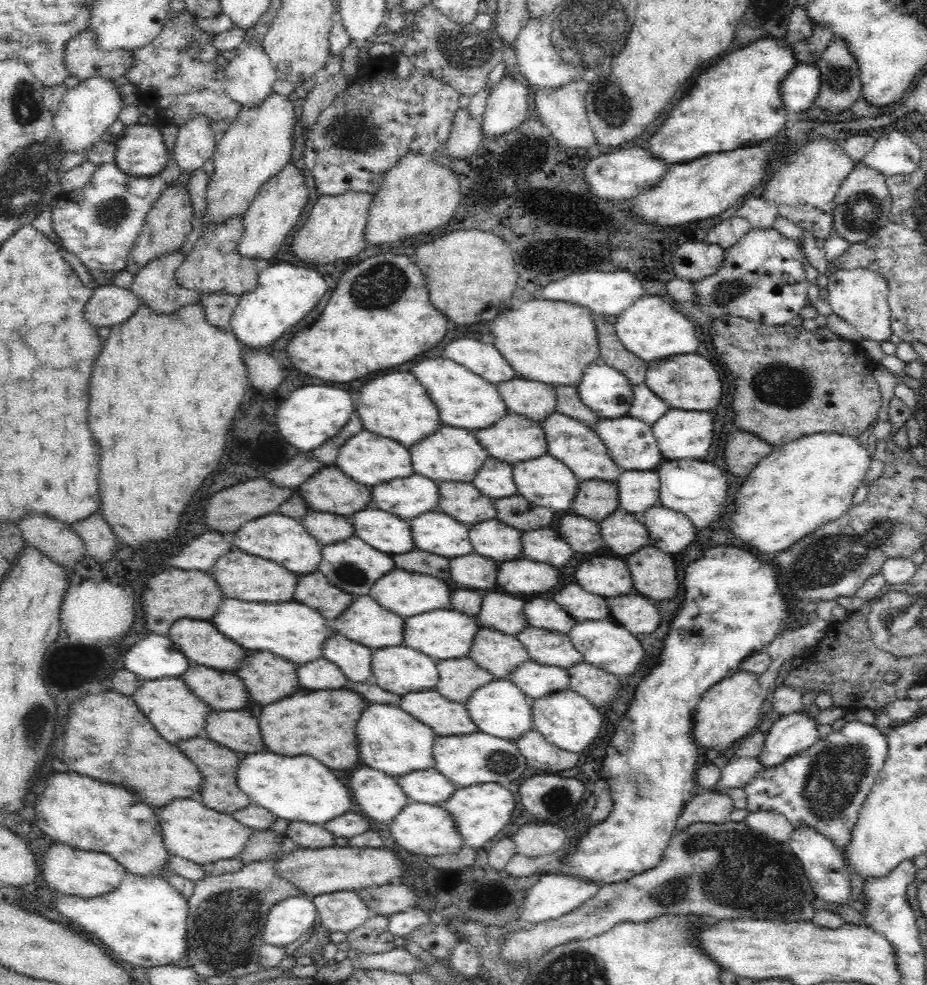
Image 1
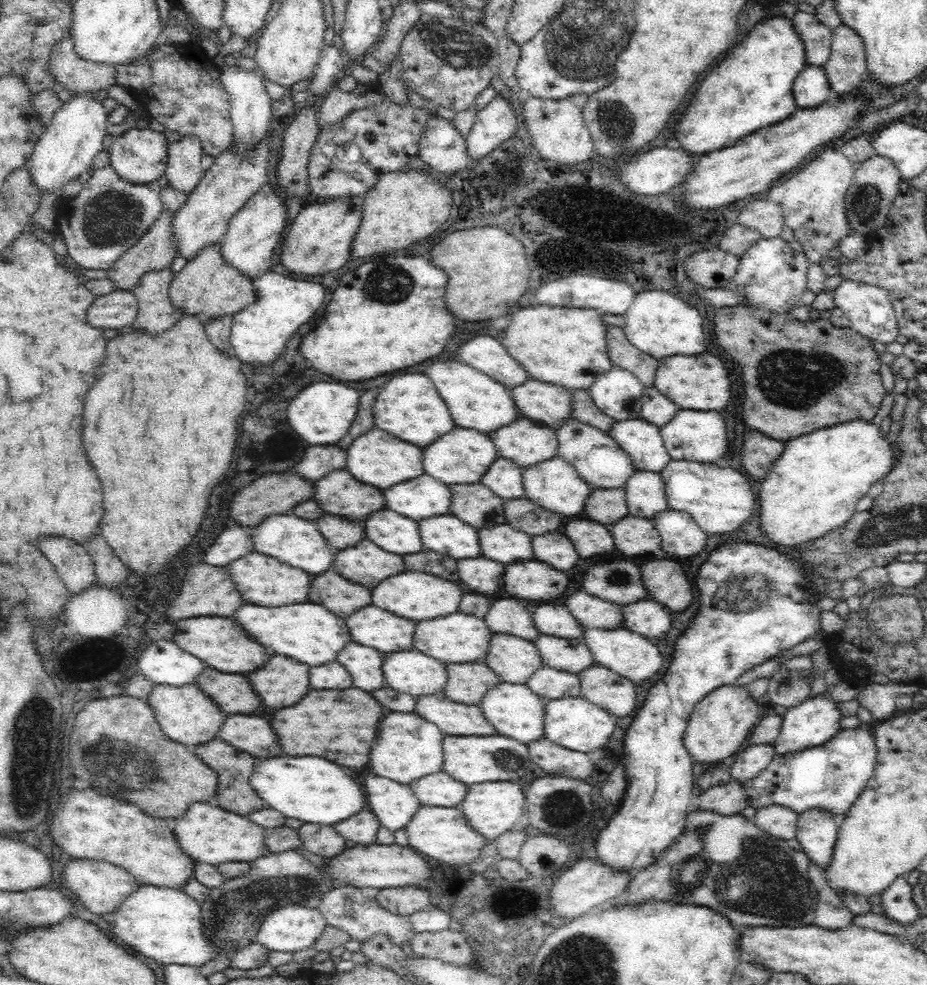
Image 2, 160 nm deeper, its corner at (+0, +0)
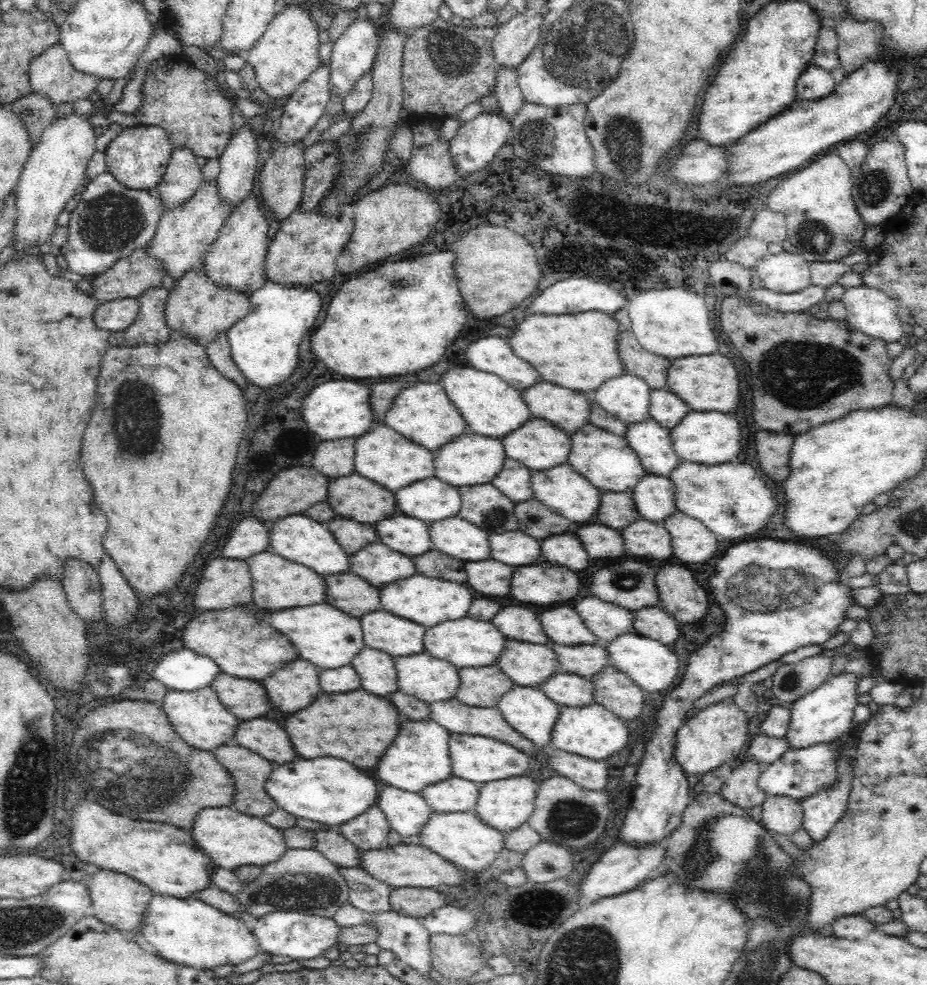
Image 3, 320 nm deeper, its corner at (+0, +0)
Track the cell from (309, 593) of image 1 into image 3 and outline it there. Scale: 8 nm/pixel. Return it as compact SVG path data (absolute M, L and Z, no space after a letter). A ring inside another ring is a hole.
M350 572L323 577L325 602L359 619L363 614L381 608L379 589Z

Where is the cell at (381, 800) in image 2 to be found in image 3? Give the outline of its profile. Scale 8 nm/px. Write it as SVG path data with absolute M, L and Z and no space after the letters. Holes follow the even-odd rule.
M390 784L379 789L375 806L384 813L389 827L402 837L416 836L432 814L421 794Z

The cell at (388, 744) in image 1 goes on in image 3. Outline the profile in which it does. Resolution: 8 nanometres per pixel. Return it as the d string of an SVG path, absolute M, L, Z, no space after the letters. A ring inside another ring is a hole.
M401 718L394 744L378 760L378 779L395 788L420 794L422 788L452 777L448 751L449 732L432 719Z

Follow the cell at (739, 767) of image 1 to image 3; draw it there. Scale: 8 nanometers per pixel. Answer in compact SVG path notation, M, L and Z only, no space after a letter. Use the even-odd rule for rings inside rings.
M763 734L750 737L750 746L744 751L742 756L744 763L754 763L756 765L770 765L779 760L789 749L784 738L770 738Z

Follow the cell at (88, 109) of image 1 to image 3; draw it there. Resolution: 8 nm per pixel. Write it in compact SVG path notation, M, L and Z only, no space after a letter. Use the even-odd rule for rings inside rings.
M94 112L54 119L32 147L28 160L19 176L15 192L18 203L18 220L11 241L15 251L28 252L32 246L50 244L57 227L56 220L66 204L76 198L86 175L88 164L96 152L96 134L90 117Z

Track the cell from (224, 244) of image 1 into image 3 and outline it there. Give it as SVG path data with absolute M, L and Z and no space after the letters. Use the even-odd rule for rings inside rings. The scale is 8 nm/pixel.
M203 263L174 282L165 306L165 317L172 334L193 336L199 342L212 341L220 332L245 317L251 308L250 296L230 285L218 285L208 276Z

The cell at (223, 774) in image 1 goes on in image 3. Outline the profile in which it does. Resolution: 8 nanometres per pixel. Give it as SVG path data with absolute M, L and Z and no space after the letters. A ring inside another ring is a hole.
M224 744L212 751L212 755L228 772L232 783L234 783L231 796L231 807L233 809L245 816L258 817L260 819L277 809L275 802L267 795L264 789L264 784L266 784L266 779L270 776L272 768L270 762L263 760L258 754L237 745Z

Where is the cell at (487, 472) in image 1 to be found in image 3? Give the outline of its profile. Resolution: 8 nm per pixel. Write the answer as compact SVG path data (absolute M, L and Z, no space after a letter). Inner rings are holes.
M506 457L501 471L491 483L513 503L522 502L533 498L530 486L531 471L518 461Z

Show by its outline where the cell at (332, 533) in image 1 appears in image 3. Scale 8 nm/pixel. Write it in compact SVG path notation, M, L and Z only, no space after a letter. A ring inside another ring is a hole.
M336 518L336 520L329 520L324 525L328 532L334 536L334 540L338 544L342 544L342 550L346 554L354 554L358 548L362 548L370 542L376 542L376 534L370 524L358 524L354 520Z

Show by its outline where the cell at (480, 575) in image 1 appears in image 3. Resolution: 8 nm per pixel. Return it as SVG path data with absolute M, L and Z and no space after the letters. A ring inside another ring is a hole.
M480 560L480 562L466 562L466 578L468 586L482 594L506 596L510 592L510 576L512 568L500 564L496 560Z

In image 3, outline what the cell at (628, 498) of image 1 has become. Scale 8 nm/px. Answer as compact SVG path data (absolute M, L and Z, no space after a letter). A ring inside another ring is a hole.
M645 473L629 493L640 518L656 523L677 511L673 492L669 477Z

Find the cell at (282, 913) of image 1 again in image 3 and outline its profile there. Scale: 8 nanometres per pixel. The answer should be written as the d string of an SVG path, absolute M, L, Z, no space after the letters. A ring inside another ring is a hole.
M276 911L259 918L251 933L260 952L288 956L299 961L322 956L326 950L336 946L339 930L340 927L330 917L296 911Z

